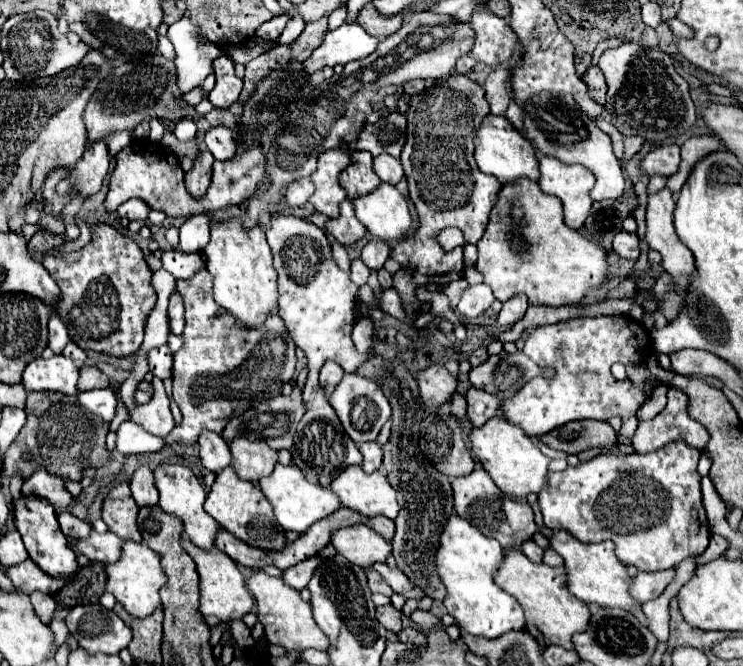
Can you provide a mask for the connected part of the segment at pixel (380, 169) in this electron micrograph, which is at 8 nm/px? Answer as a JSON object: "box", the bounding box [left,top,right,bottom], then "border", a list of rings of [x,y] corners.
{"box":[374,155,404,185],"border":[[[378,155],[374,157],[374,171],[384,183],[396,185],[404,177],[404,169],[400,159],[390,157],[390,155]]]}

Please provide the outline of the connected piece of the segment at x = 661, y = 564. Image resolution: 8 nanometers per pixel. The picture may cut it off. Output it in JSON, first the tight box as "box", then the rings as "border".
{"box":[538,441,710,571],"border":[[[674,441],[674,443],[668,443],[666,447],[654,451],[654,453],[646,453],[646,455],[640,455],[640,453],[632,453],[632,455],[620,455],[620,453],[600,453],[598,457],[586,461],[586,463],[578,463],[576,467],[568,467],[560,473],[548,473],[548,487],[542,489],[542,493],[538,495],[538,505],[540,505],[540,511],[544,515],[544,525],[554,529],[554,531],[568,531],[572,537],[584,541],[584,543],[600,543],[600,541],[614,541],[616,545],[616,557],[624,563],[624,565],[634,565],[638,567],[638,571],[660,571],[660,569],[670,569],[670,567],[676,567],[682,559],[686,557],[696,557],[700,555],[706,547],[708,547],[708,541],[710,541],[710,527],[708,527],[708,519],[706,519],[706,511],[702,507],[702,495],[700,495],[700,475],[696,471],[696,465],[698,465],[698,459],[700,459],[700,451],[694,449],[694,447],[688,447],[684,441]]]}

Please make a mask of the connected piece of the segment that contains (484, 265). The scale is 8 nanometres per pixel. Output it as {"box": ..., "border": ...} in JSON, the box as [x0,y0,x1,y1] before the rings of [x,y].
{"box":[476,179,610,305],"border":[[[530,179],[504,185],[498,193],[488,229],[478,241],[476,269],[502,303],[522,293],[530,305],[576,305],[610,281],[608,253],[564,225],[562,201],[554,195],[544,195],[540,185]]]}

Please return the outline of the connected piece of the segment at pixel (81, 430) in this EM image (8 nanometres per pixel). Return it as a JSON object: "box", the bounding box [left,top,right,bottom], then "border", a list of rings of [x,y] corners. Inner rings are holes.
{"box":[2,393,108,481],"border":[[[30,393],[26,399],[26,415],[26,425],[22,427],[4,457],[2,473],[8,479],[14,475],[26,479],[44,465],[50,475],[80,481],[84,467],[100,467],[108,463],[108,423],[104,423],[96,415],[84,413],[84,407],[74,397],[62,393]],[[24,455],[30,455],[30,459],[24,459]]]}

